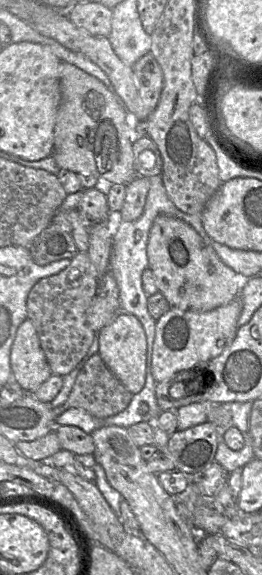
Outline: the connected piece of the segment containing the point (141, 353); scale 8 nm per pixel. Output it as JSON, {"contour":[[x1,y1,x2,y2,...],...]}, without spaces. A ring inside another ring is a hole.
{"contour":[[118,312,114,319,98,332,98,343,98,354,111,372,129,392,139,393,146,381,147,339,137,317,126,312]]}

